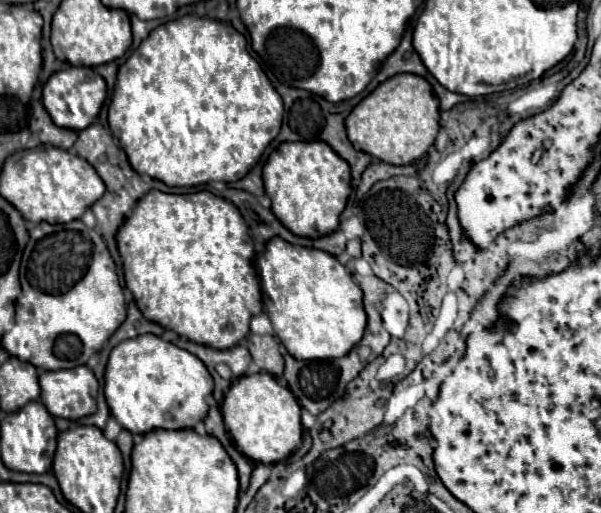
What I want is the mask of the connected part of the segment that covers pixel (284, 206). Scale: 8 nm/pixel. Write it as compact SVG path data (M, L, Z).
M322 141L282 143L276 151L270 153L264 165L264 187L266 195L270 197L271 210L286 229L290 229L298 237L308 237L308 239L318 239L338 229L340 213L344 211L350 195L350 181L352 181L350 165L338 153L334 153L330 145Z

